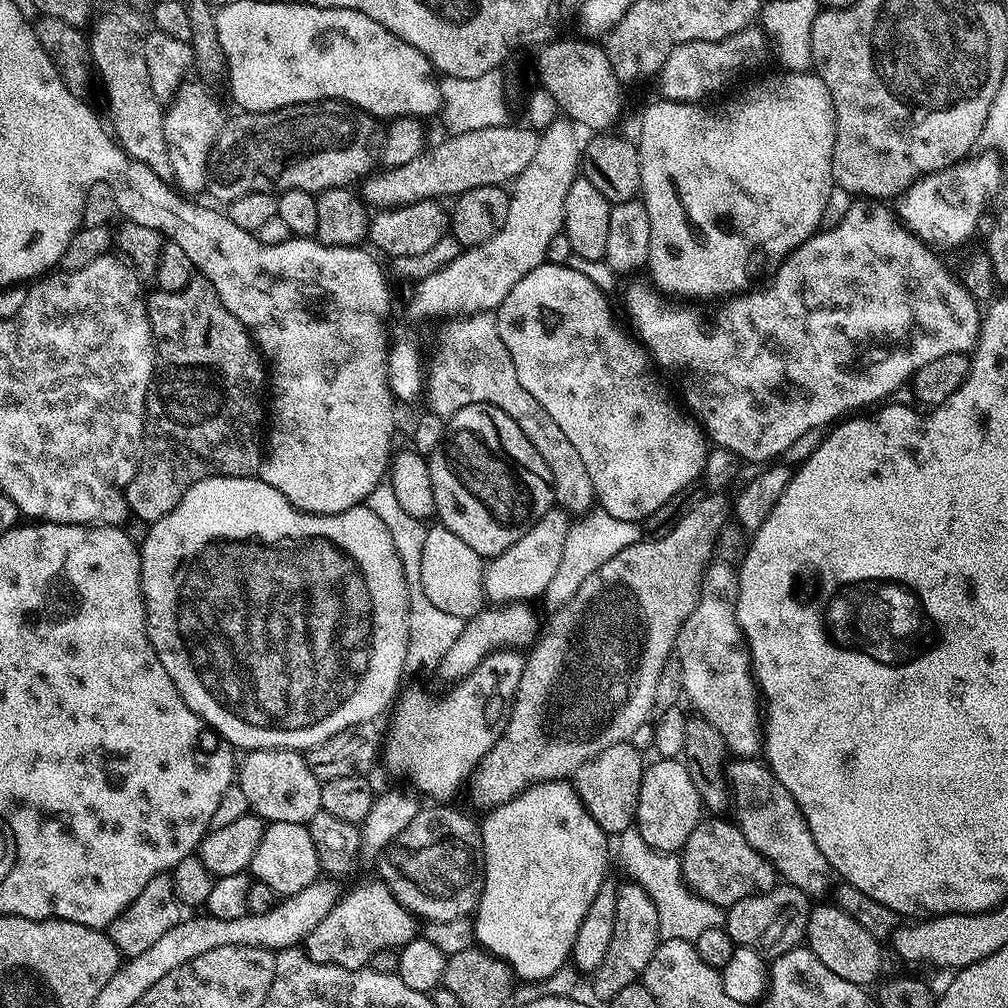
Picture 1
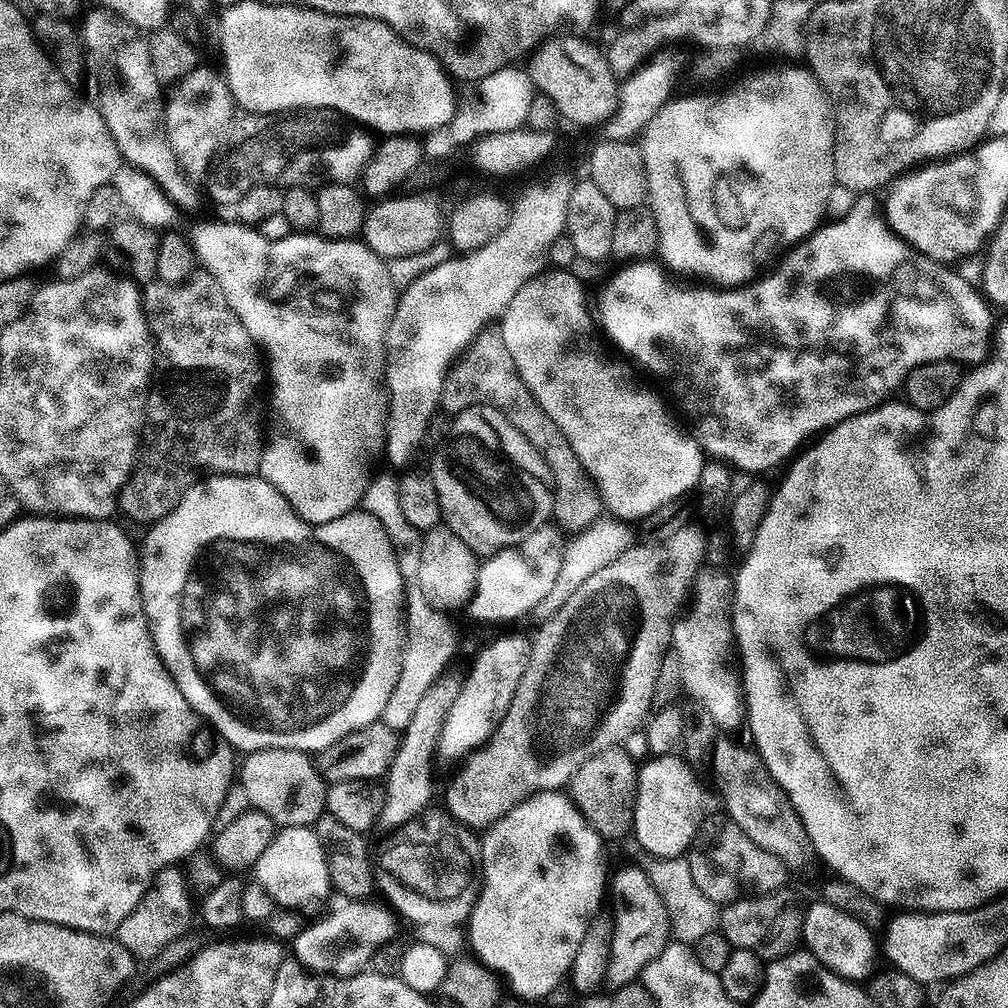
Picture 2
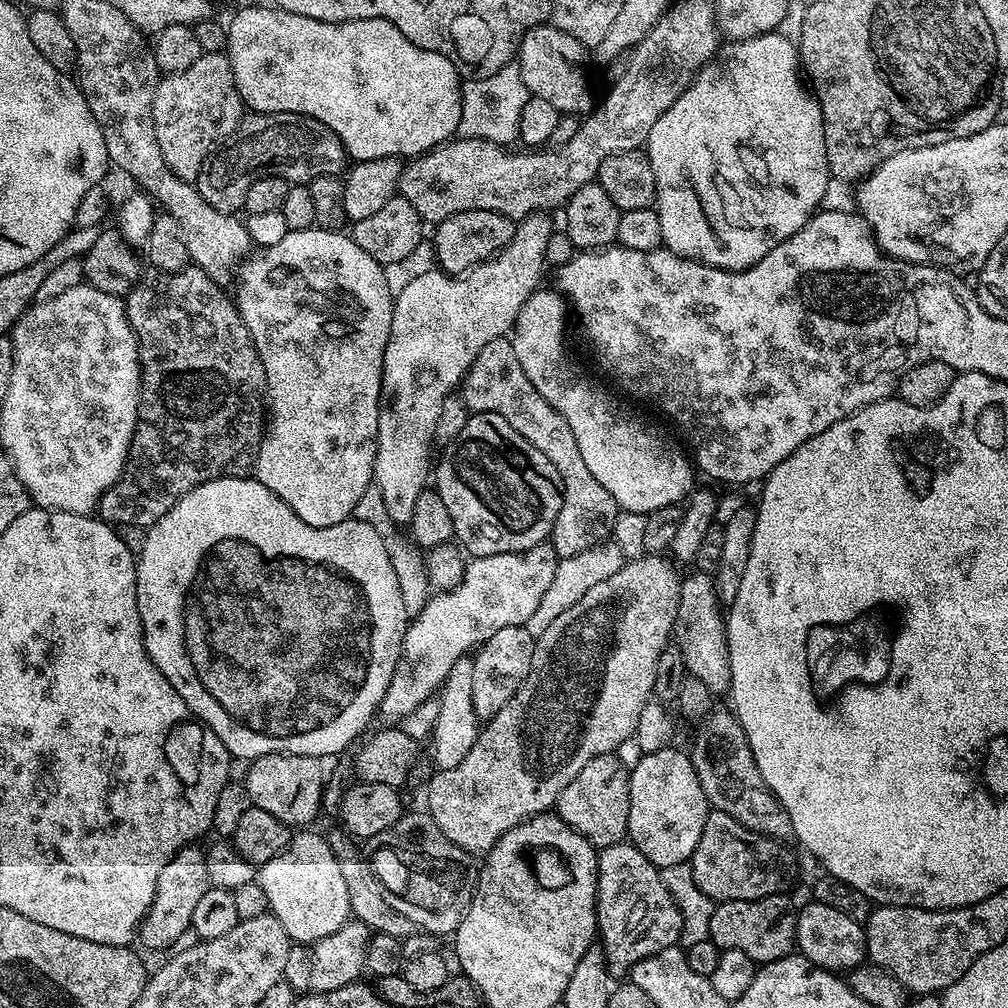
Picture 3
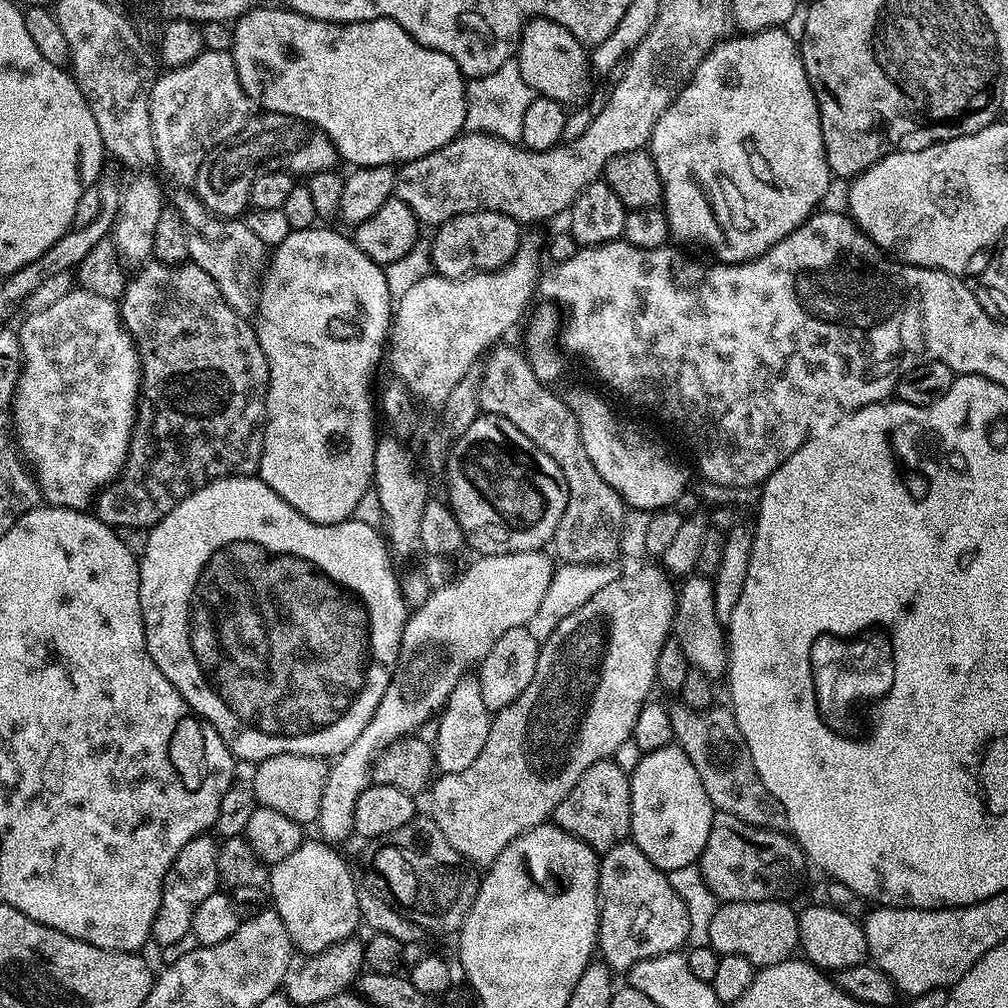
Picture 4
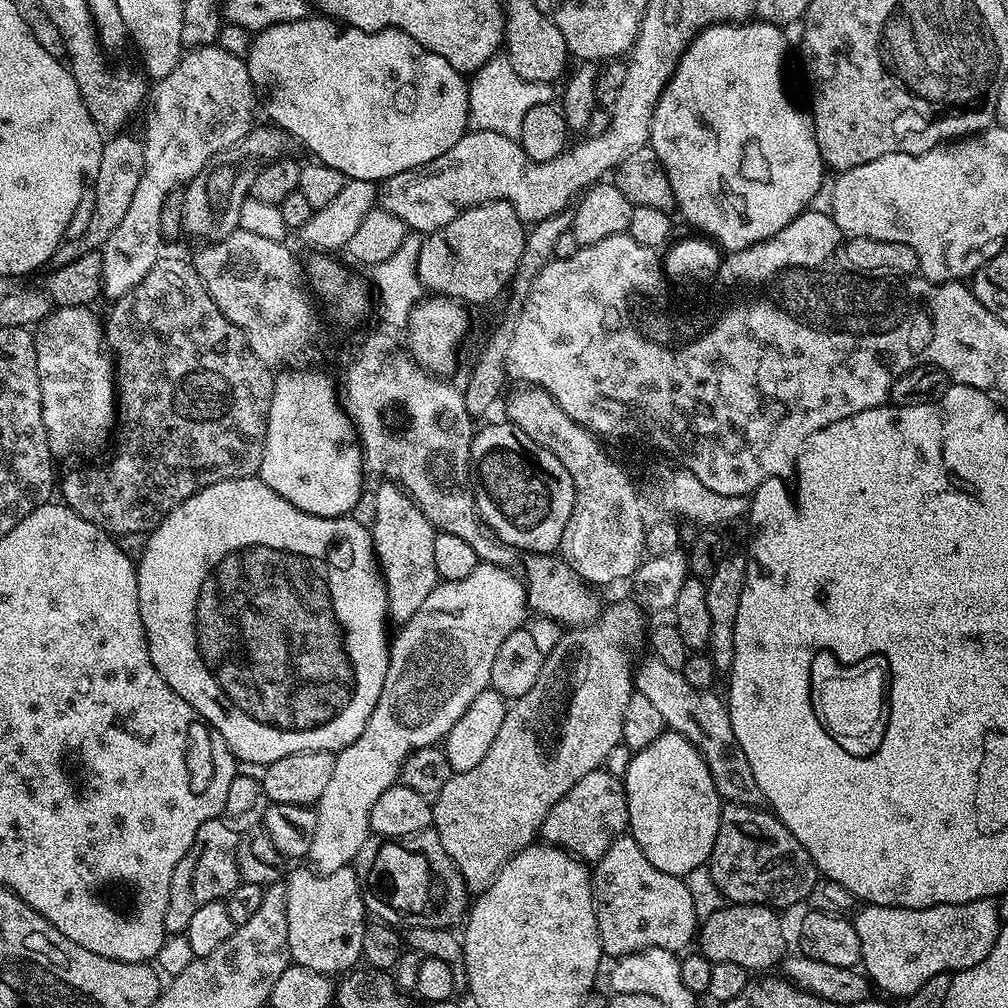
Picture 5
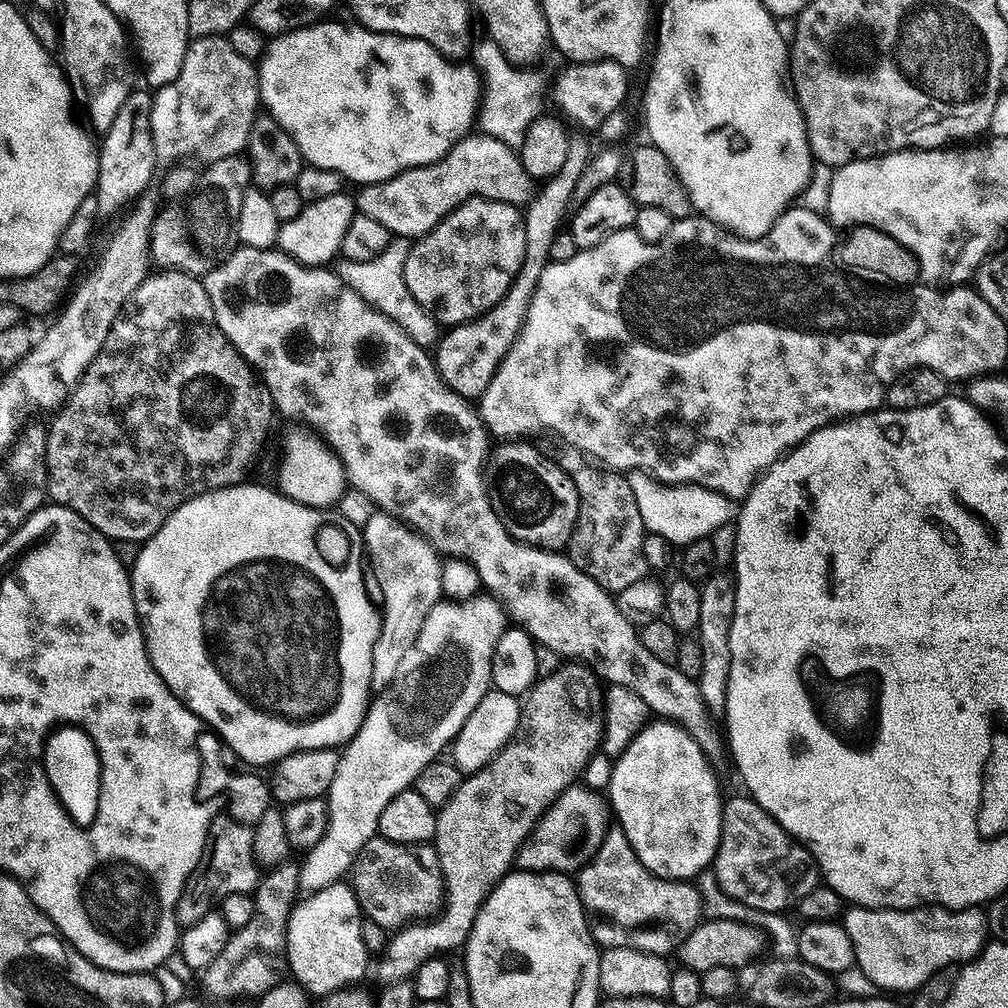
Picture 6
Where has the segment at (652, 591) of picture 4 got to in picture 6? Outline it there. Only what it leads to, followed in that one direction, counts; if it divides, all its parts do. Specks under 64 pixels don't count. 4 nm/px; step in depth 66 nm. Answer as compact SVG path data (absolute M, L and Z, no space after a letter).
M564 662L548 675L541 675L523 697L520 721L507 744L484 768L465 775L458 790L454 790L452 797L439 808L436 814L434 847L439 860L438 872L446 889L442 914L427 922L409 923L391 933L388 945L379 957L380 965L376 968L385 985L407 979L416 973L424 960L446 954L444 952L450 948L463 949L468 943L468 935L474 926L478 910L497 882L508 875L516 853L528 839L534 825L539 822L540 815L571 784L577 783L578 777L601 747L604 739L605 701L602 699L599 683L601 681L597 673L580 662Z

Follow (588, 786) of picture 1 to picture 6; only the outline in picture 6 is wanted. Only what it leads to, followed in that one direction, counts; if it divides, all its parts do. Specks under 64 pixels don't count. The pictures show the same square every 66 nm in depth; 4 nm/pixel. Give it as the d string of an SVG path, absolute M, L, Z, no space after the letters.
M584 782L571 784L568 789L559 796L541 815L540 820L532 828L528 839L524 841L520 851L516 853L515 867L531 872L562 872L575 873L584 867L595 856L602 846L610 827L610 800L603 791L588 787Z

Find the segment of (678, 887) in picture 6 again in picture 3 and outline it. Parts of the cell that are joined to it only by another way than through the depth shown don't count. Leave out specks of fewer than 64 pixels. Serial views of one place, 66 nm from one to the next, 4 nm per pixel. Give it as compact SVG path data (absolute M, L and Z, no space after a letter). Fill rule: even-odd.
M631 842L599 849L596 861L598 940L613 978L624 978L633 966L679 941L682 918L658 869ZM601 940L601 941L600 941Z

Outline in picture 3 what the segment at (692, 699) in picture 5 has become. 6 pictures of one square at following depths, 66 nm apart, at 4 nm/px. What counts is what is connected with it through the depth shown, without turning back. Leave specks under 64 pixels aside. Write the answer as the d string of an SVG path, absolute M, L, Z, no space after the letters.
M712 710L695 728L696 737L692 740L690 755L694 770L698 774L698 782L708 796L709 805L715 811L730 814L730 818L760 836L791 837L793 830L790 814L786 814L778 798L760 777L746 734L735 715L731 711Z

